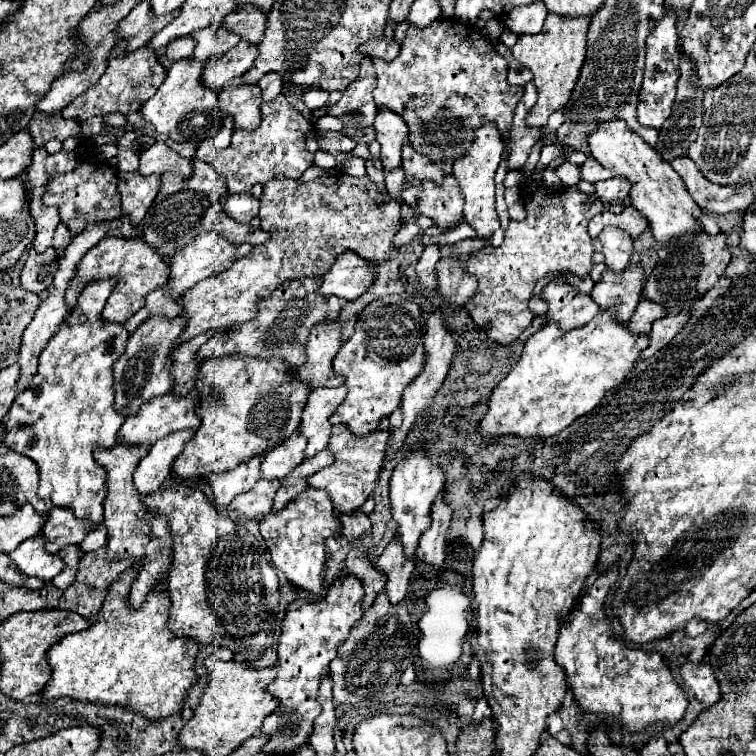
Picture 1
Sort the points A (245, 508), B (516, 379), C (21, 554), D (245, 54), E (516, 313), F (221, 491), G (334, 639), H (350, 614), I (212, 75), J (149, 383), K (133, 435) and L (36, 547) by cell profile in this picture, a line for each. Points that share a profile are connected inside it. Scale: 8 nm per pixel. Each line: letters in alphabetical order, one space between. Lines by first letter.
A
B
C L
D I
E
F
G H
J
K

